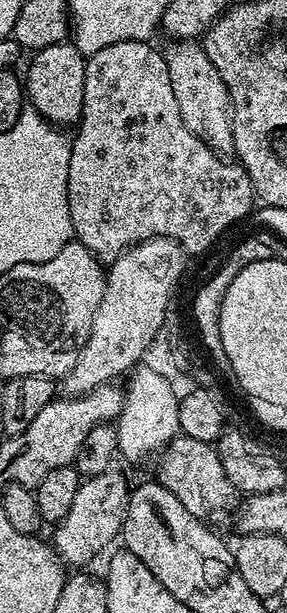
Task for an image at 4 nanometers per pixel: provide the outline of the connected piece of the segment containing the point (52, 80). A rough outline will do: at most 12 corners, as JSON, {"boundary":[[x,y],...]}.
{"boundary":[[74,42],[30,56],[25,99],[59,129],[78,124],[87,59]]}

